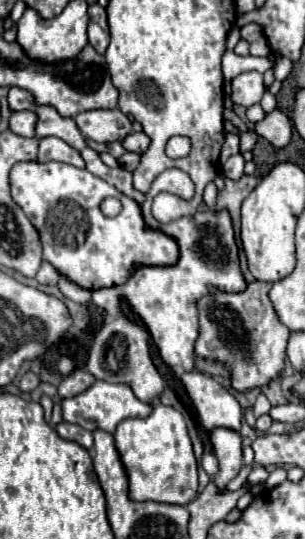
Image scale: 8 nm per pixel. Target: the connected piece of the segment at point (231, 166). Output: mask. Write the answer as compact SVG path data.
M235 154L235 156L231 156L231 158L225 162L223 172L227 174L227 178L231 178L231 180L239 180L239 178L243 176L243 166L245 166L243 156L241 156L241 154Z

